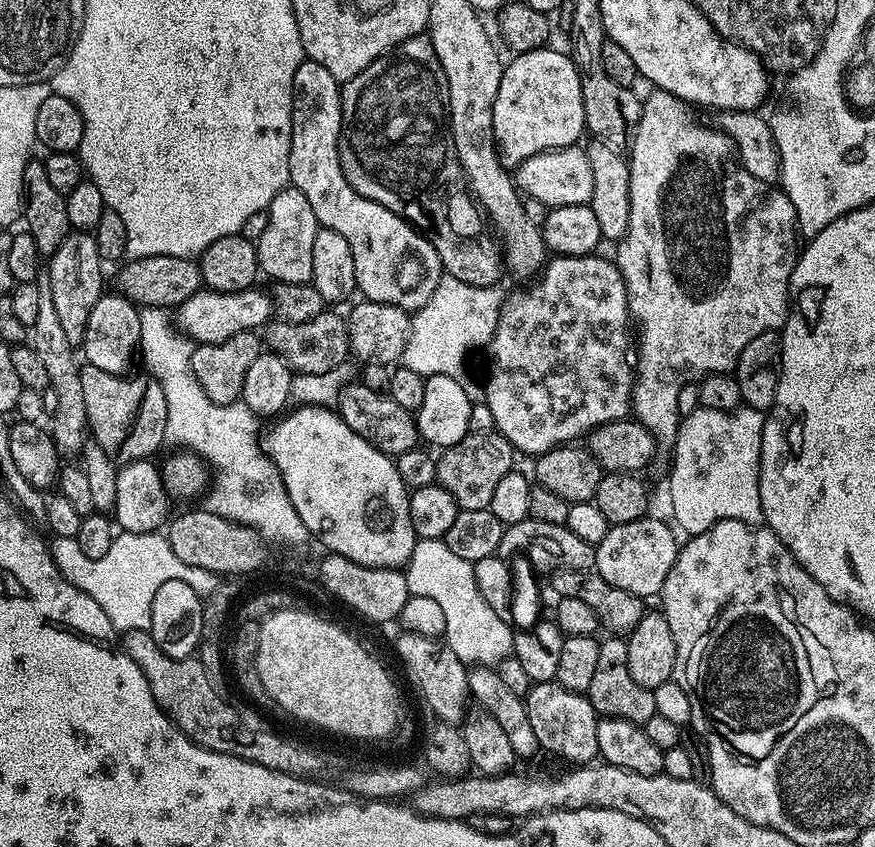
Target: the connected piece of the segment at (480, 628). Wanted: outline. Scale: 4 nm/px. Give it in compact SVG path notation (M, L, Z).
M417 539L414 554L410 554L404 577L408 591L418 598L434 598L446 617L446 630L442 640L458 656L463 664L491 665L501 664L507 656L513 655L512 638L514 628L508 620L498 618L494 610L482 598L478 582L474 580L473 561L458 558L450 551L443 540Z

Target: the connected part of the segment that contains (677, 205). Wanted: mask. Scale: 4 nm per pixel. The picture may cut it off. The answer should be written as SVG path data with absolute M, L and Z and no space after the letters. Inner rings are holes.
M652 90L652 93L642 100L638 130L630 145L630 226L628 234L619 241L620 248L614 255L614 263L620 269L628 286L628 304L632 315L638 323L638 359L634 364L636 387L632 391L632 412L642 426L646 426L659 445L668 446L676 443L676 430L680 427L680 395L688 384L694 384L712 376L716 372L731 373L736 366L738 354L746 350L746 345L758 334L775 332L783 329L790 311L790 289L788 283L796 265L798 255L798 233L796 230L796 211L790 198L779 187L770 186L769 181L754 178L740 165L734 155L731 140L723 132L713 128L702 128L692 121L689 109L684 101L674 94Z

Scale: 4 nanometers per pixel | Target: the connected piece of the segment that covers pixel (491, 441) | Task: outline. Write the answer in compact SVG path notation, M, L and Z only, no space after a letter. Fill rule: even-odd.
M471 432L454 446L443 449L436 462L436 483L442 485L462 510L482 510L490 506L498 482L513 471L514 449L501 432Z

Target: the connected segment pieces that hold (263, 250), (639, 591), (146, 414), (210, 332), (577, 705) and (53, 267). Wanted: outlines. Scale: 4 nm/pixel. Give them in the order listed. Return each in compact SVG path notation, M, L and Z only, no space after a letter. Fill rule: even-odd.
M291 186L283 188L268 203L268 221L266 230L262 230L262 238L255 241L260 272L268 275L272 282L282 284L312 283L312 263L314 262L314 238L317 223L314 210L310 210L310 202L306 202L306 194Z
M645 518L625 524L611 525L606 538L602 538L602 542L595 545L594 571L602 578L606 578L610 586L618 586L618 590L626 590L641 598L659 597L662 586L666 582L666 574L670 574L678 551L677 533L673 525L652 519Z
M84 362L80 364L80 377L82 378L82 394L86 398L86 414L90 428L132 428L136 424L166 422L166 398L160 391L158 381L147 374L132 376L98 370L98 366ZM144 395L148 396L148 404L144 404Z
M253 286L241 292L214 292L201 290L195 292L186 302L179 305L178 324L196 344L217 344L234 338L234 334L256 332L263 329L273 319L274 300L271 295L259 292Z
M555 682L533 683L527 696L523 697L523 702L531 729L544 752L553 752L556 756L572 761L576 766L591 764L599 757L598 722L601 717L588 701L587 695L566 690Z
M73 230L69 232L66 242L58 246L58 250L47 261L46 270L50 274L50 294L54 297L58 318L66 338L73 346L84 343L86 322L90 322L90 310L94 310L94 302L105 295L104 272L98 254L96 237L92 232Z

